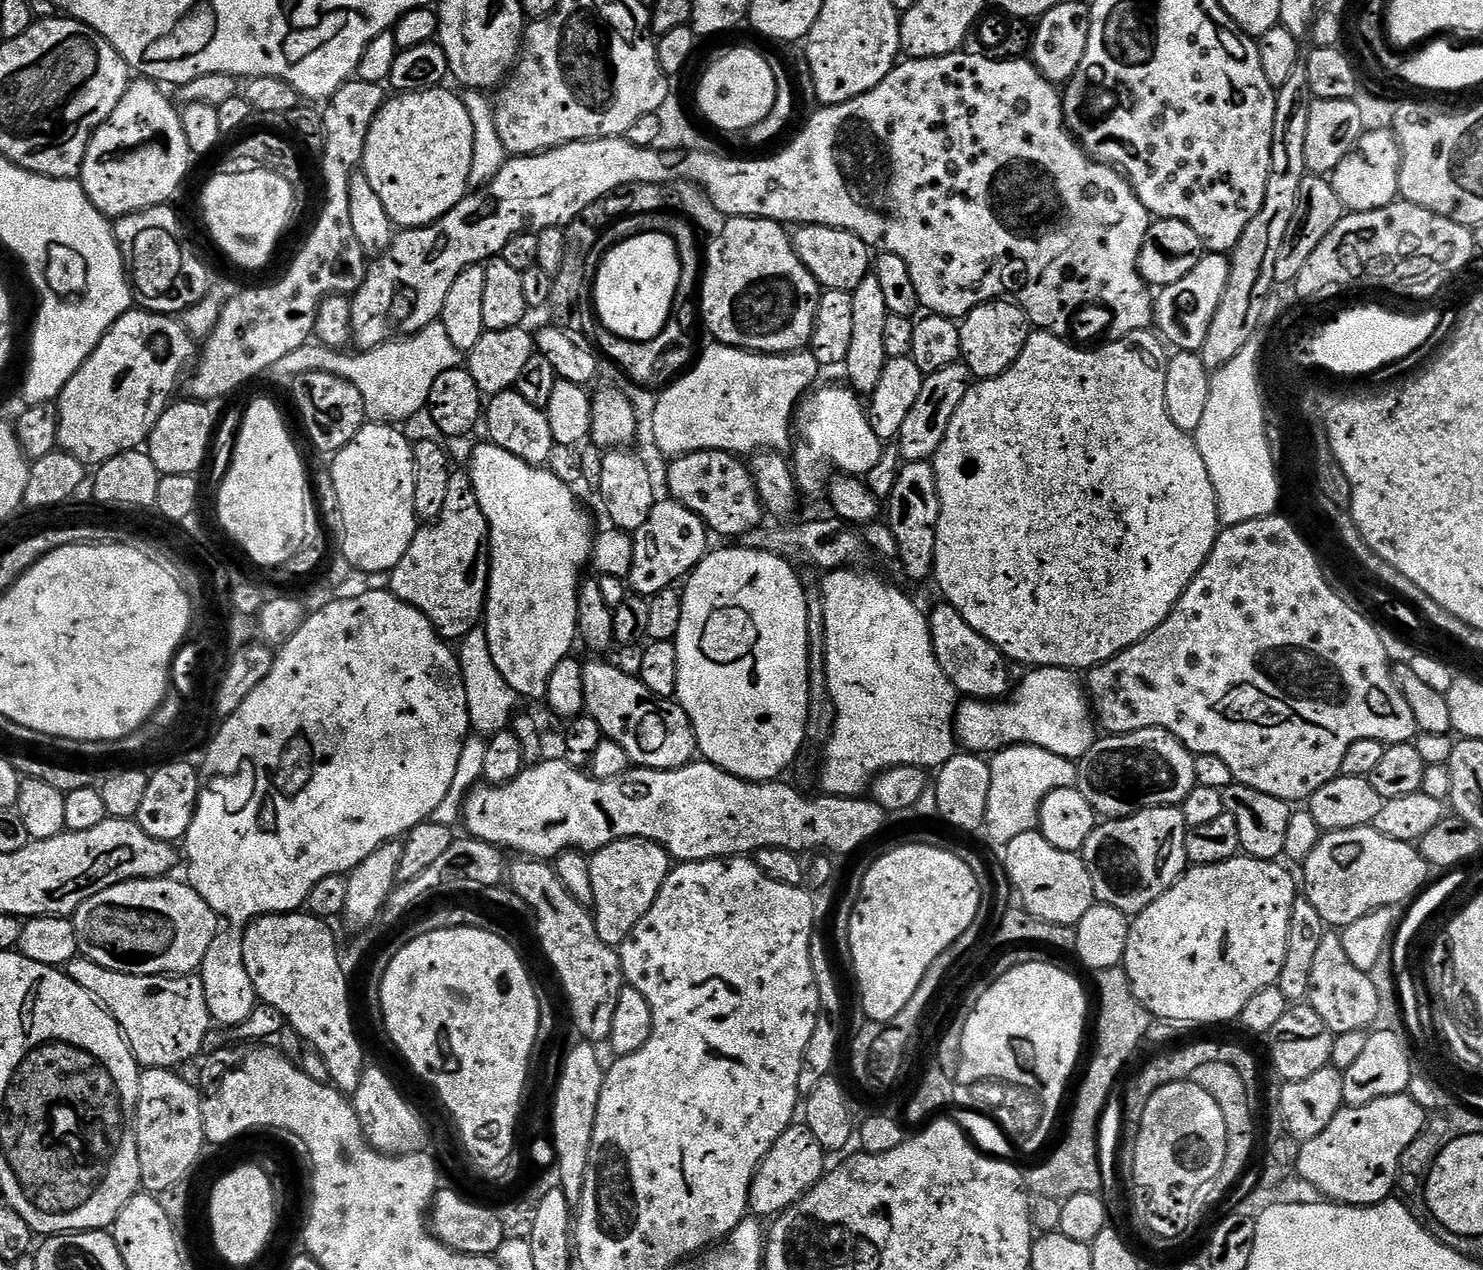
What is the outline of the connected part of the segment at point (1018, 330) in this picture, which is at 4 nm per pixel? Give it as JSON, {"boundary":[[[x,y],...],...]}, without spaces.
{"boundary":[[[1005,298],[978,306],[960,324],[960,355],[973,377],[989,380],[1002,374],[1015,362],[1026,346],[1030,321],[1019,304]]]}

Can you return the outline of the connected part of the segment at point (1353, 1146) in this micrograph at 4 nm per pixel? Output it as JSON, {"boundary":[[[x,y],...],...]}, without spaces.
{"boundary":[[[1412,1094],[1378,1098],[1362,1106],[1345,1106],[1338,1114],[1334,1114],[1334,1122],[1330,1122],[1330,1126],[1326,1126],[1318,1138],[1310,1138],[1301,1143],[1296,1172],[1300,1178],[1312,1183],[1329,1201],[1349,1206],[1381,1204],[1393,1195],[1400,1179],[1402,1154],[1406,1146],[1410,1146],[1410,1142],[1414,1142],[1414,1138],[1418,1138],[1418,1134],[1424,1131],[1429,1117],[1419,1099]]]}

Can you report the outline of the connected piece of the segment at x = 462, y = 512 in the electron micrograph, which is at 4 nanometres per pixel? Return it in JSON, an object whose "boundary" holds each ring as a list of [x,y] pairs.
{"boundary":[[[460,470],[453,471],[452,478],[450,480],[450,494],[446,498],[446,506],[444,512],[438,519],[425,523],[423,526],[417,527],[416,536],[410,542],[410,550],[406,550],[406,554],[402,558],[402,562],[398,562],[398,566],[394,566],[390,573],[390,590],[395,596],[402,602],[406,602],[410,606],[414,606],[430,623],[434,626],[434,630],[438,633],[445,642],[460,642],[474,631],[476,627],[481,623],[482,617],[486,612],[486,597],[488,595],[488,573],[482,567],[480,568],[480,555],[483,557],[486,552],[486,545],[488,543],[488,519],[486,514],[482,510],[482,506],[478,502],[475,490],[472,489],[472,477],[467,471],[460,472]]]}

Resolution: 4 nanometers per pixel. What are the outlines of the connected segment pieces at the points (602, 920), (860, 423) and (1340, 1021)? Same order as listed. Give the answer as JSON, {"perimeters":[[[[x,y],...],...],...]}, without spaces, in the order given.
{"perimeters":[[[[630,838],[615,840],[610,846],[599,848],[589,859],[590,879],[593,883],[593,902],[598,938],[613,946],[623,944],[638,926],[638,922],[654,906],[670,871],[670,857],[660,844],[652,840]]],[[[817,387],[797,405],[794,432],[798,442],[794,444],[792,465],[801,493],[816,496],[820,492],[821,495],[833,479],[836,467],[849,476],[867,477],[884,453],[885,441],[880,440],[872,429],[865,401],[863,404],[860,401],[863,399],[851,387],[843,387]]],[[[1328,930],[1324,933],[1322,946],[1318,946],[1318,955],[1314,957],[1314,970],[1310,970],[1310,982],[1312,986],[1307,995],[1310,1006],[1336,1036],[1368,1030],[1373,1027],[1372,1023],[1377,1023],[1380,1015],[1378,990],[1374,990],[1371,975],[1358,970],[1358,966],[1350,962],[1335,931]]]]}

